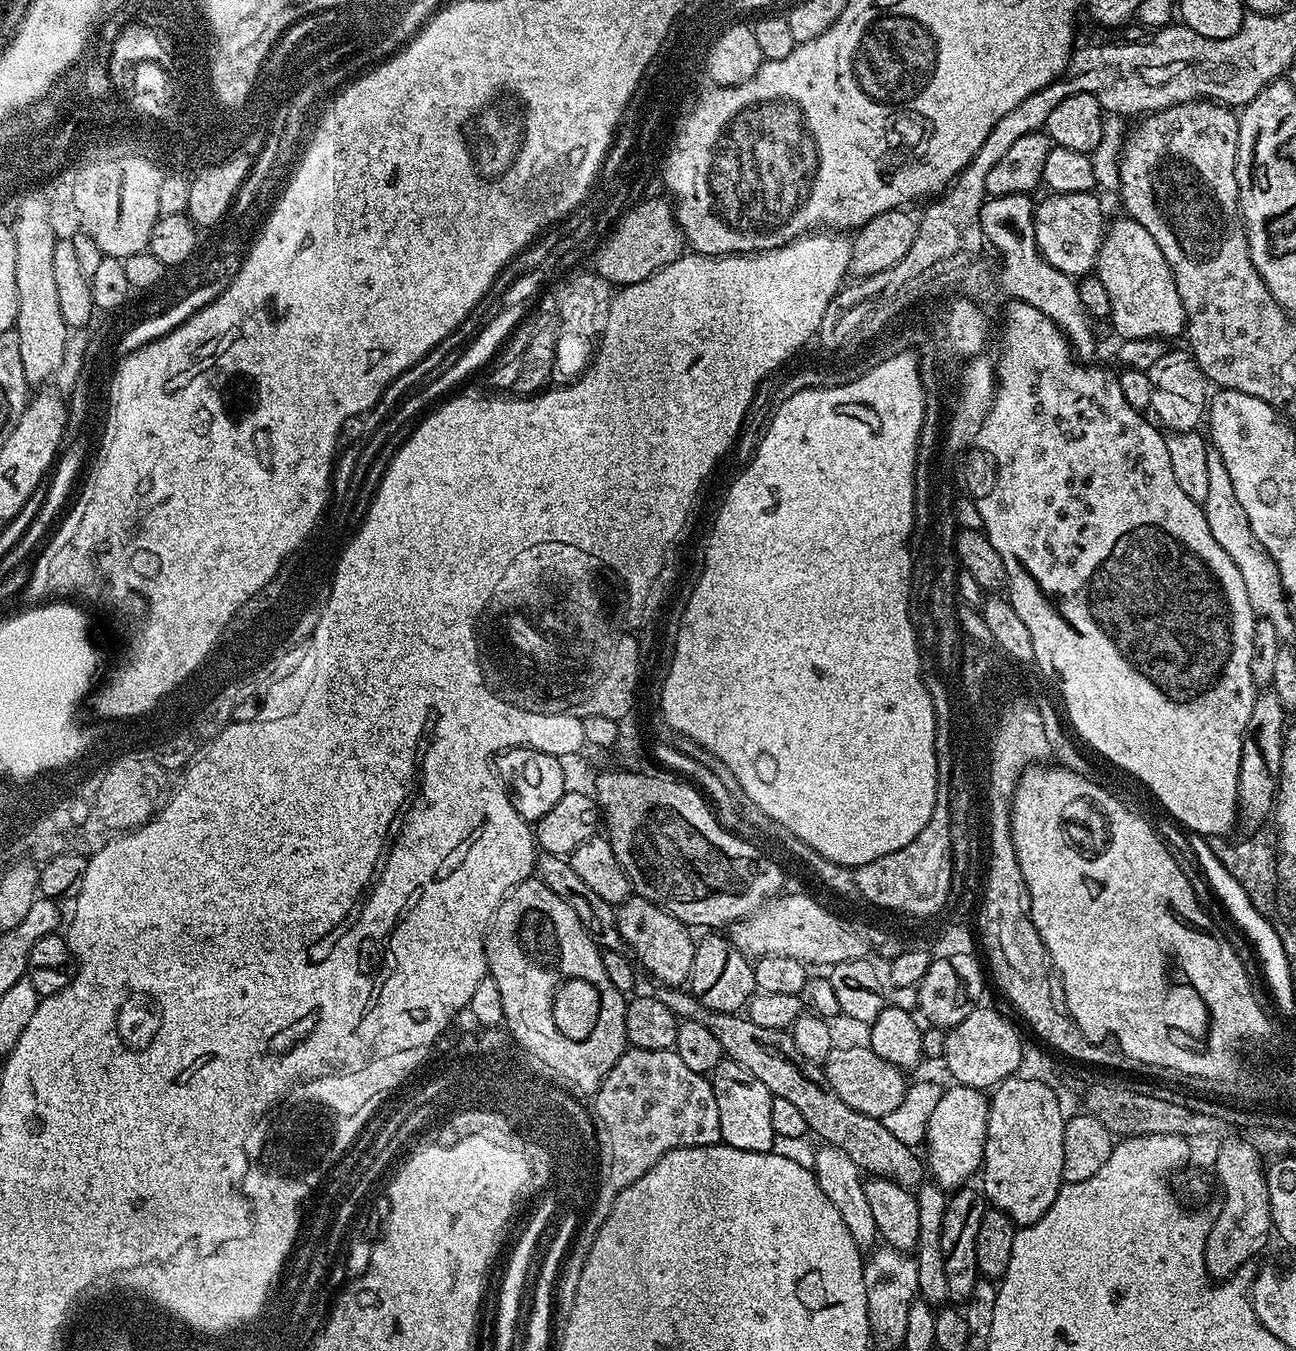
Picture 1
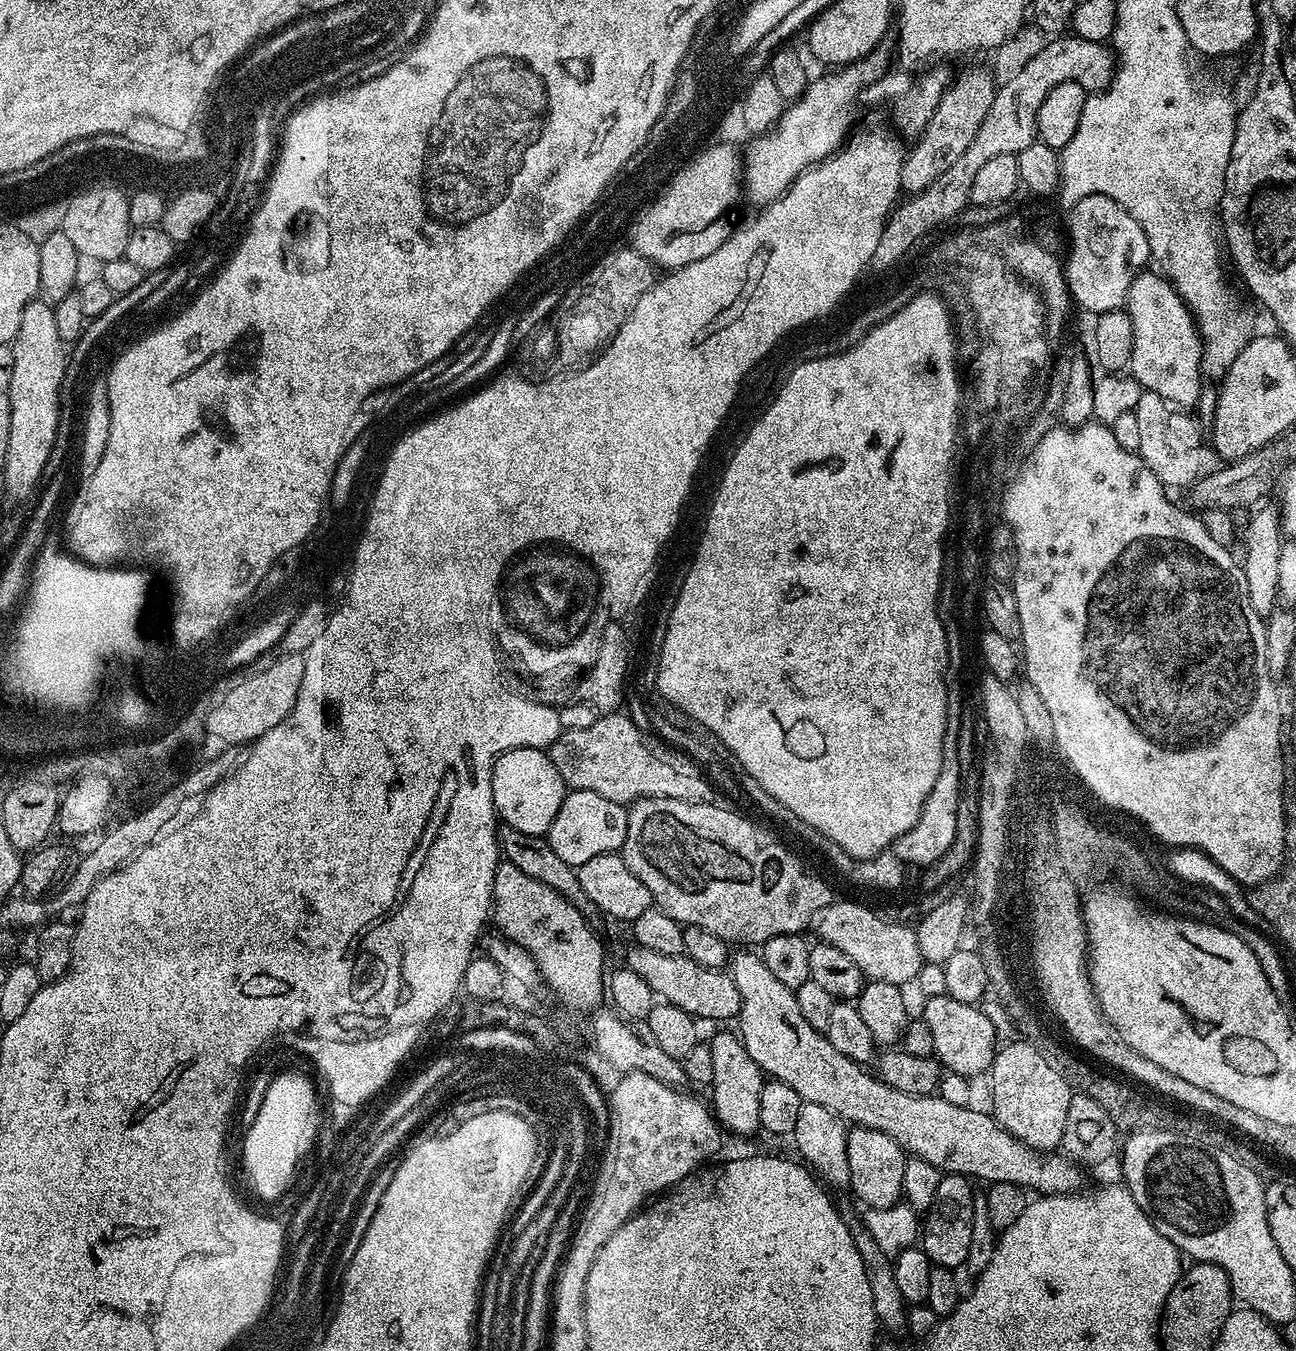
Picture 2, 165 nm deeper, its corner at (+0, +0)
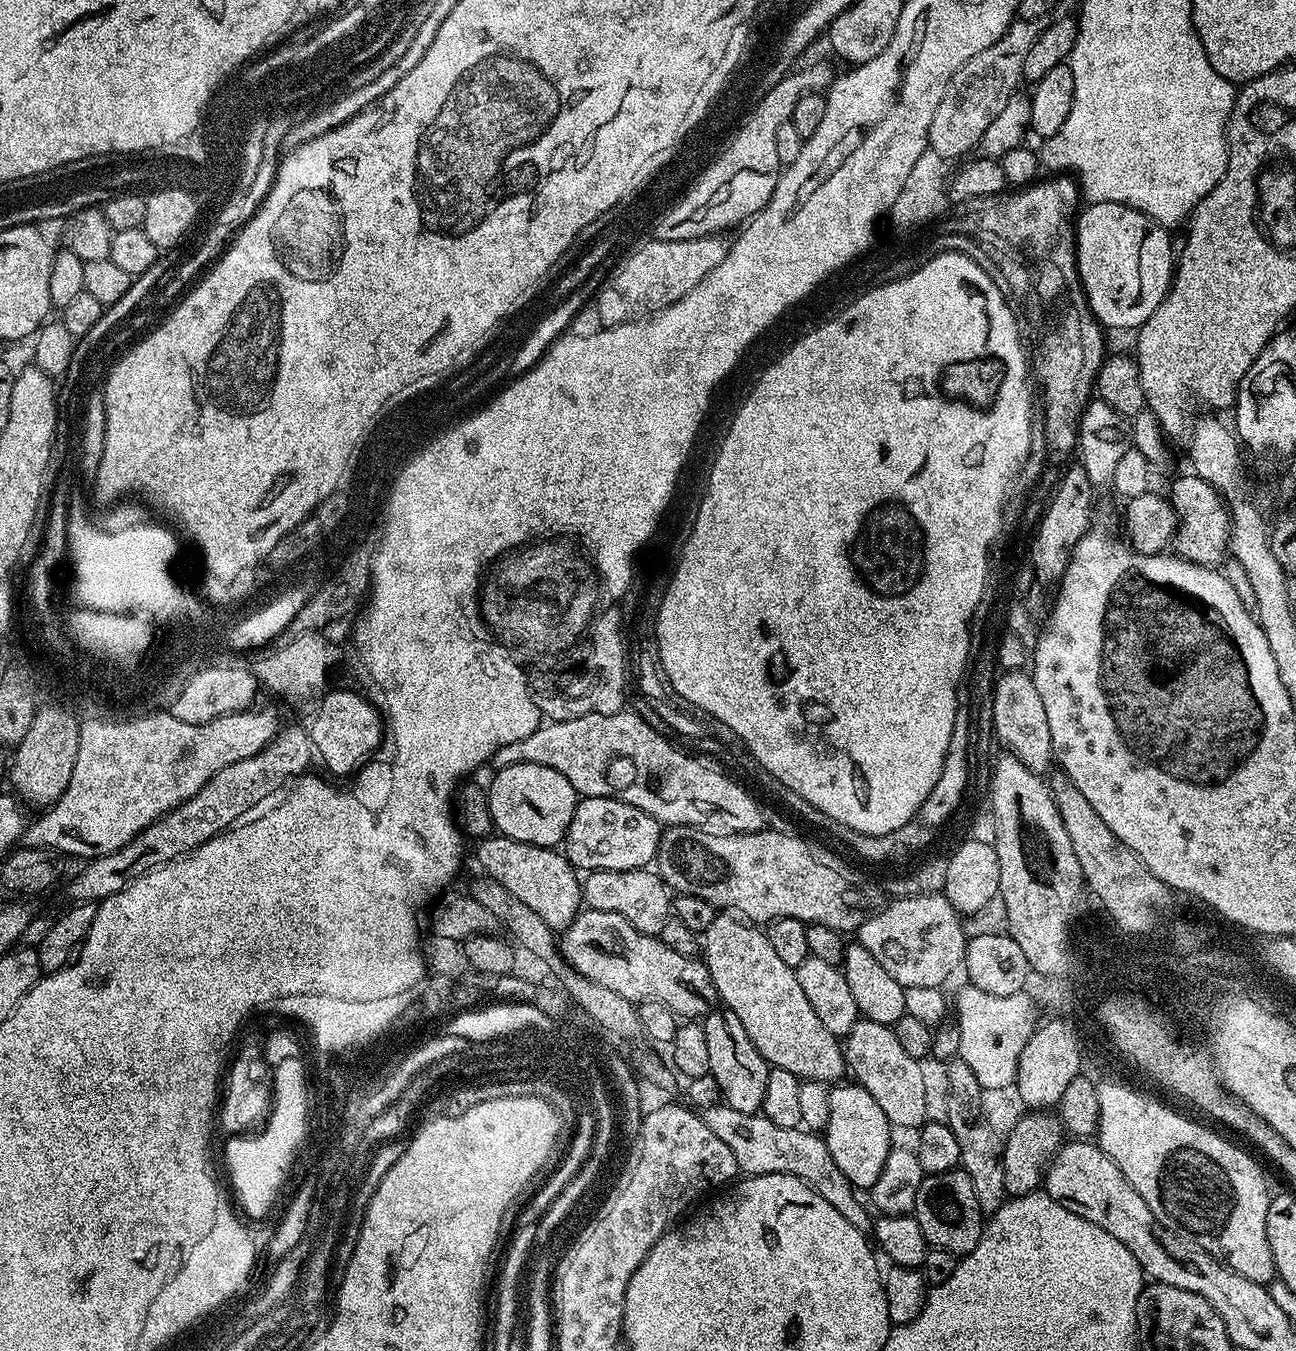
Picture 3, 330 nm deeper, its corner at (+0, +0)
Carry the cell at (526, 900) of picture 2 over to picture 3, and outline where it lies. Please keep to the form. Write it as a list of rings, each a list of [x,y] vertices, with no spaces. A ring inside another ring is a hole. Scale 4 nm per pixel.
[[[491,834],[475,846],[476,860],[485,868],[487,875],[496,880],[514,898],[526,902],[553,930],[570,926],[576,913],[582,908],[582,880],[563,851],[543,848],[526,842],[518,842],[509,836]],[[577,876],[577,877],[576,877]]]

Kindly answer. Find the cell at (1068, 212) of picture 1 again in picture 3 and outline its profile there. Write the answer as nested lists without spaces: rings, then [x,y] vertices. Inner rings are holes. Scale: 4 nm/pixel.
[[[1118,202],[1088,204],[1079,213],[1074,227],[1082,291],[1097,320],[1108,330],[1139,329],[1158,310],[1172,287],[1174,248],[1172,252],[1169,229]]]

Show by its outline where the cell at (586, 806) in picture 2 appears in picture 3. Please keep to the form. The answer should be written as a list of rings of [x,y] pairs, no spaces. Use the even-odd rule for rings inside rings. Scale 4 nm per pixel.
[[[585,796],[576,801],[574,818],[570,818],[570,826],[562,841],[562,851],[573,868],[585,873],[634,870],[649,867],[655,861],[661,835],[660,821],[638,810],[638,806],[614,798]]]

